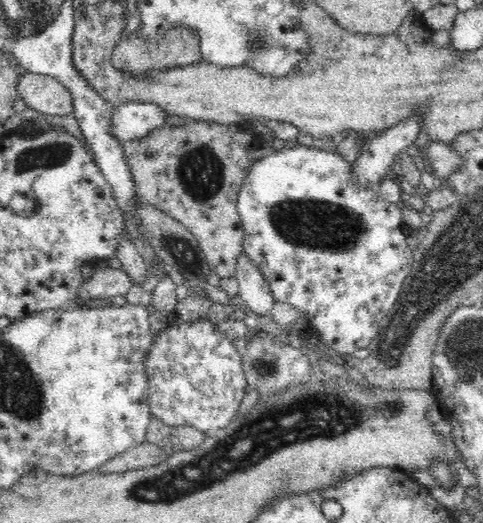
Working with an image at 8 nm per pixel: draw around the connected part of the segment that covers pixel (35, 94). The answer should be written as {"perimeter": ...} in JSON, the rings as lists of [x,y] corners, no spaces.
{"perimeter":[[[21,73],[18,80],[18,95],[26,106],[53,115],[73,112],[71,93],[55,78],[33,73]]]}

